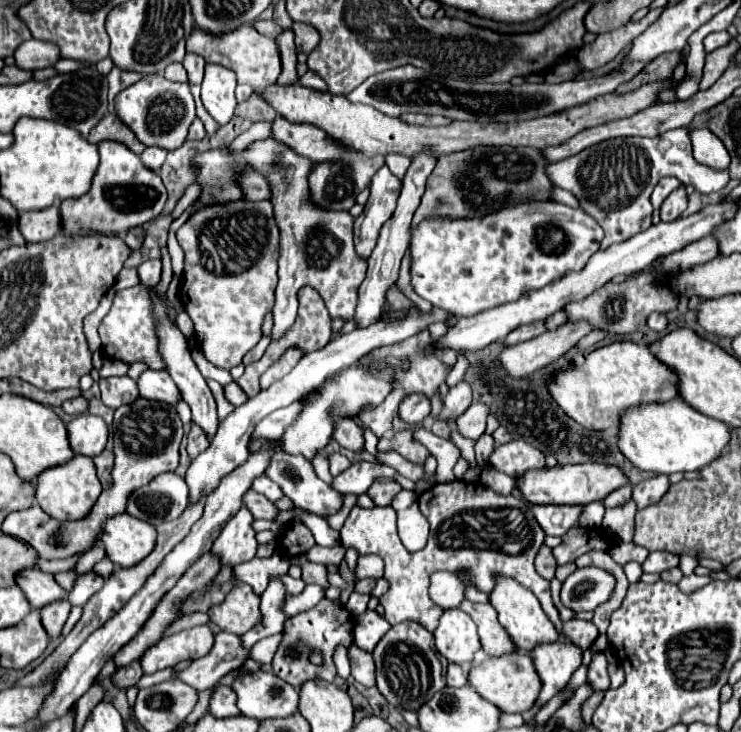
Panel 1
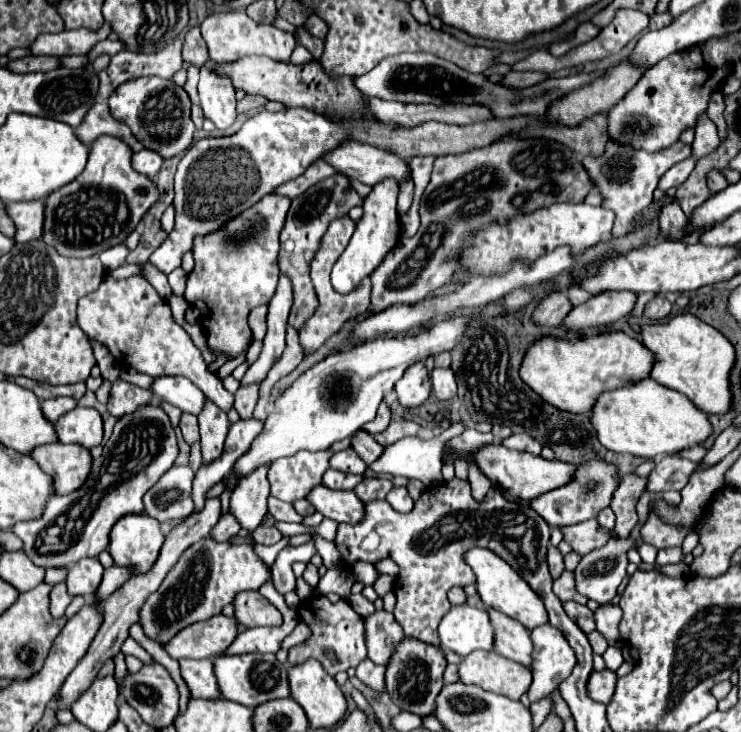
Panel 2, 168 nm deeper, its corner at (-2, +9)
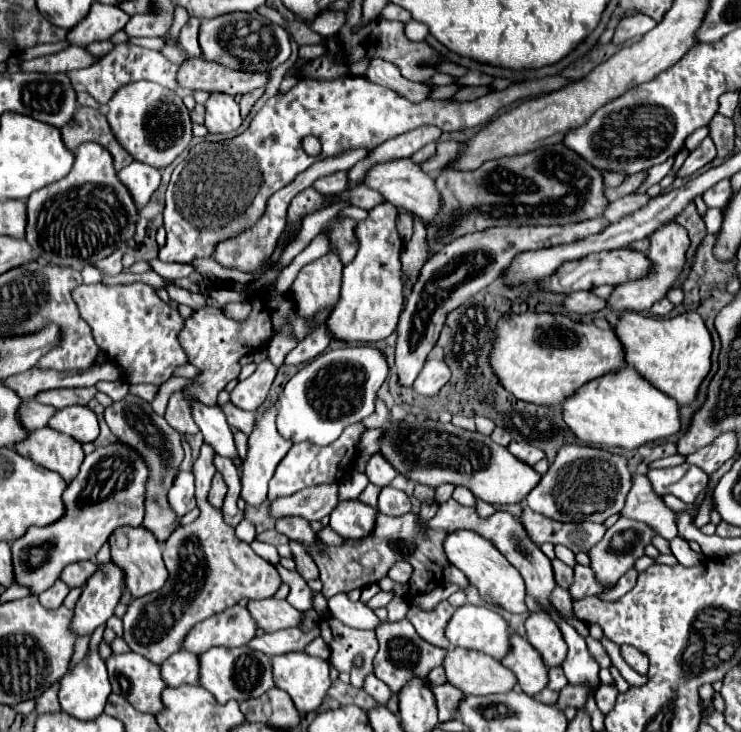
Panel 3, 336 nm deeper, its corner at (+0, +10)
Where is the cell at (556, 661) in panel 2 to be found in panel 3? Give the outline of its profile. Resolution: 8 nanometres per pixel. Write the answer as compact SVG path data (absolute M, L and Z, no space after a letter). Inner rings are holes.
M530 613L526 619L526 639L542 655L546 667L562 665L566 657L566 643L556 621L548 617L548 613Z

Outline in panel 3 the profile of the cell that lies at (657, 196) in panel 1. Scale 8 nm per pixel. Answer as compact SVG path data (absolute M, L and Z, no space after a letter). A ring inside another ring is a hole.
M706 137L694 151L690 151L690 155L686 157L682 169L676 173L676 177L688 177L688 175L696 173L696 171L702 169L704 165L708 165L714 157L716 157L714 141L712 141L710 137Z

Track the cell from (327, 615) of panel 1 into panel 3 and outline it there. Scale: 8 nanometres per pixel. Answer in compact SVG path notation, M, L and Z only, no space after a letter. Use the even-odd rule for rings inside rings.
M322 619L322 639L330 647L330 663L338 671L350 673L350 683L362 689L364 679L372 673L372 659L378 651L378 641L374 631L352 629L338 619ZM356 655L364 657L362 667L354 667L352 661Z

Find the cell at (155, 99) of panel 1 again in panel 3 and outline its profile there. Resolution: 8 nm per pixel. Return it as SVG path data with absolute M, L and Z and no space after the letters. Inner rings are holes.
M138 81L118 89L108 103L108 121L118 143L136 159L156 169L168 167L190 143L192 121L182 97L176 91L162 89L160 85Z

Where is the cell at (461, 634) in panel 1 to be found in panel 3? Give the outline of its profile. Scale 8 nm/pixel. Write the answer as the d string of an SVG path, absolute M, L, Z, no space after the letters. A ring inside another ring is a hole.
M462 605L456 609L446 627L446 637L454 647L476 649L498 661L510 649L508 621L500 613L480 605Z

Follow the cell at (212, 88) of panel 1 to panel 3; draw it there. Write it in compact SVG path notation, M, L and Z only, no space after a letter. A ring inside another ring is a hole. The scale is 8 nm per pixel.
M212 93L206 103L206 129L208 133L232 133L242 125L240 109L234 97Z

